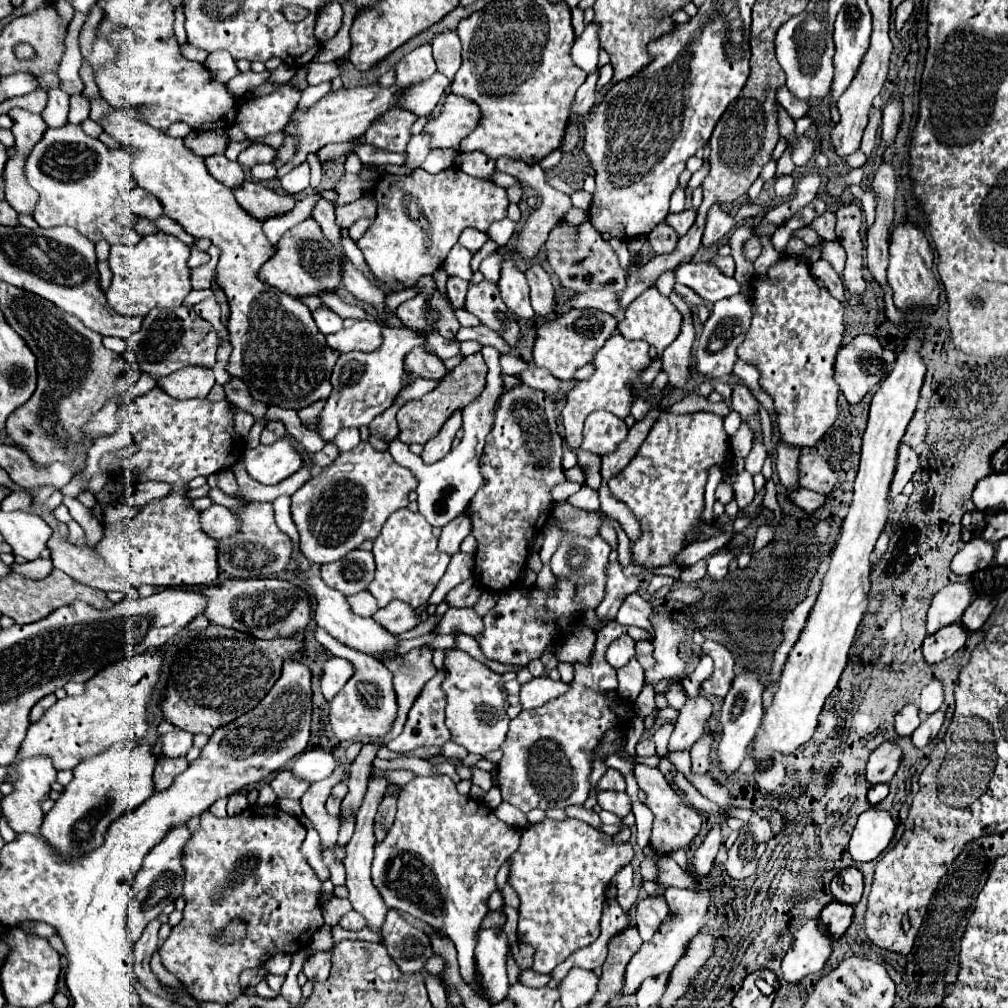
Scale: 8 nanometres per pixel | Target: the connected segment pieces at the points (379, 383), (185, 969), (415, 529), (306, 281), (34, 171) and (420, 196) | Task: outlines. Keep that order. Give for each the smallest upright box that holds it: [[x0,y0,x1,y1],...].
[[316,327,424,441],[158,805,324,1001],[368,509,450,607],[258,217,342,297],[24,123,140,245],[356,167,508,287]]

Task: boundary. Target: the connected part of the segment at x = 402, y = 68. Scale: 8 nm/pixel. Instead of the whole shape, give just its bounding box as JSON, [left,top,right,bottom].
[394,43,436,91]

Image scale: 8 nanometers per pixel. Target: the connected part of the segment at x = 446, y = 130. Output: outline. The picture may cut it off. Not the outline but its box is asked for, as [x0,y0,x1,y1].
[424,95,478,149]

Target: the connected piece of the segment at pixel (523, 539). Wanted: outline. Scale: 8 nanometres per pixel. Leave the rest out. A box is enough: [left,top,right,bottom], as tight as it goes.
[468,383,566,592]

